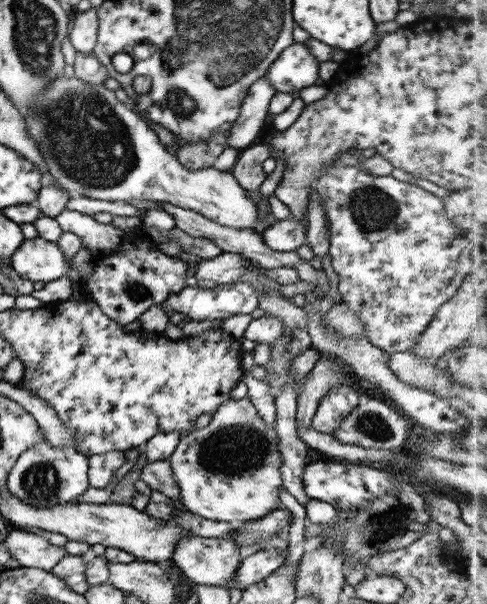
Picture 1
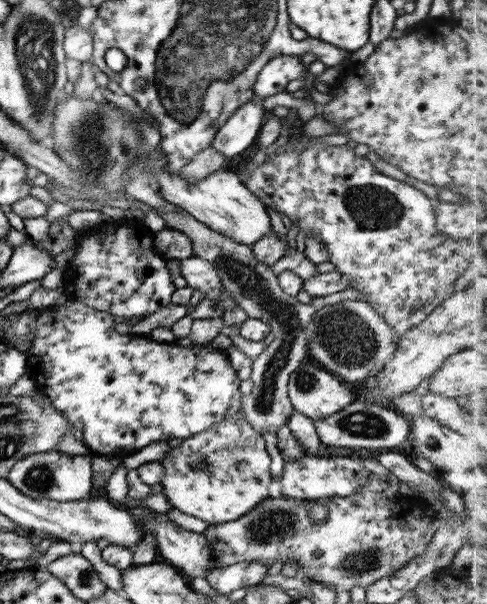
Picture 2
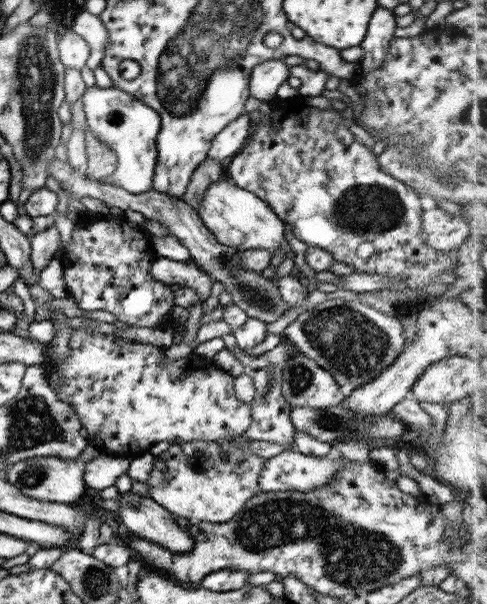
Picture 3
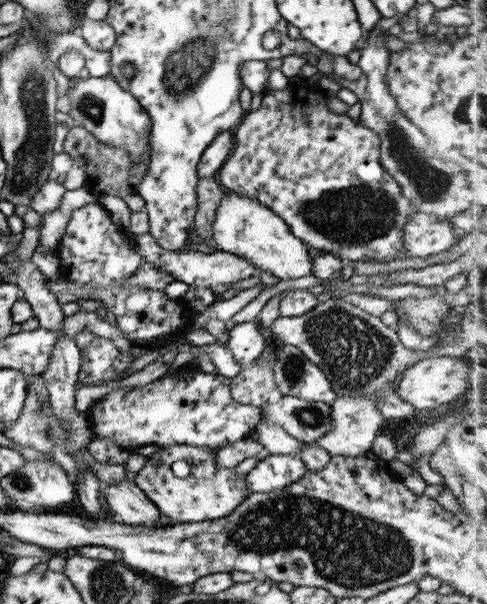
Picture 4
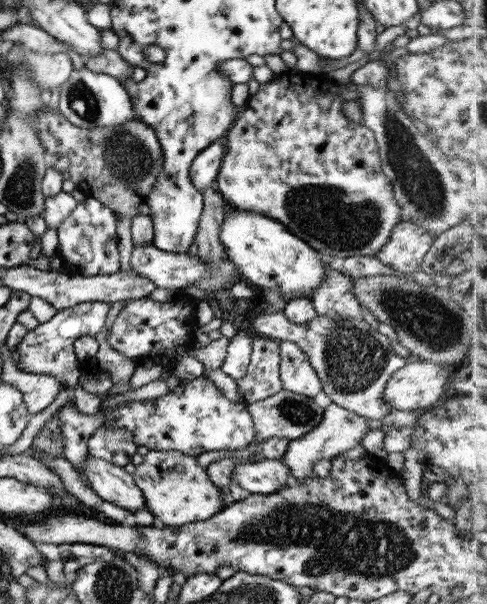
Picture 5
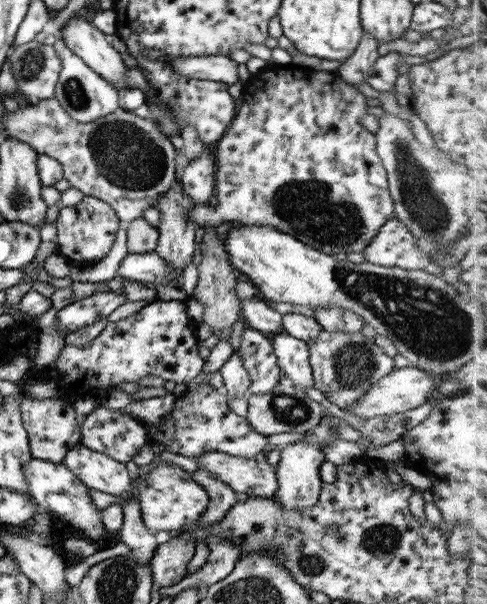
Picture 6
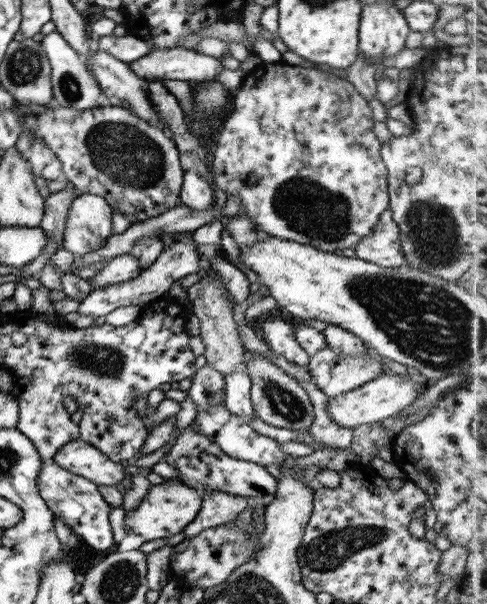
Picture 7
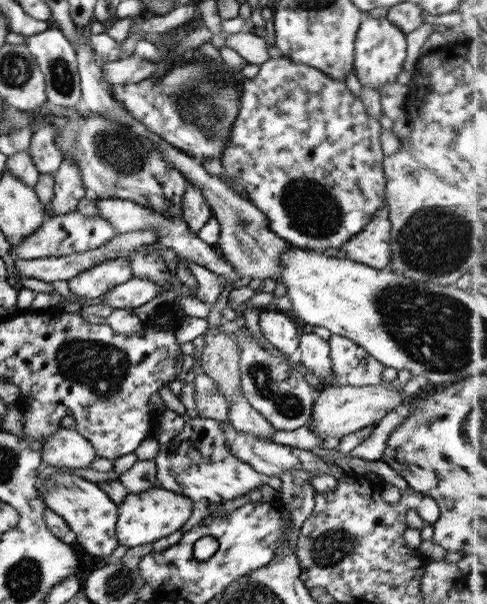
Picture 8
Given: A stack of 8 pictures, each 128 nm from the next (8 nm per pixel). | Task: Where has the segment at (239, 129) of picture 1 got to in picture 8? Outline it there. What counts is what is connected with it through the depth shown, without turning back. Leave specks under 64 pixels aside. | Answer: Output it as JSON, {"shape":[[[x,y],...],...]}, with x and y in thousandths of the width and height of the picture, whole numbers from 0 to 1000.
{"shape":[[[392,303],[384,305],[384,313],[376,316],[372,326],[372,354],[368,356],[384,373],[394,387],[402,387],[425,363],[435,359],[433,346],[421,336],[421,326],[409,318],[409,311]]]}

